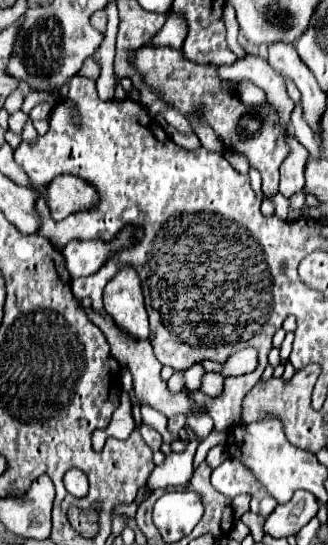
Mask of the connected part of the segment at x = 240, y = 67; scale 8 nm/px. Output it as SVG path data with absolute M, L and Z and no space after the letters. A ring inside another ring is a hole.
M246 54L238 62L234 62L232 66L216 66L216 72L222 80L230 80L230 82L250 80L256 86L260 86L266 92L268 102L276 110L278 122L286 130L292 130L290 116L292 116L292 110L294 110L294 102L286 94L284 78L278 76L266 60L262 60L260 56L254 56L254 54Z

